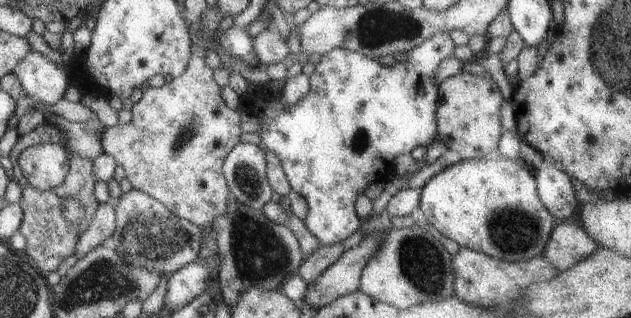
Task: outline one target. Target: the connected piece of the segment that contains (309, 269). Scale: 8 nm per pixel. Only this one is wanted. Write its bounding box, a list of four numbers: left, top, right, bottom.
[297,242,346,285]

